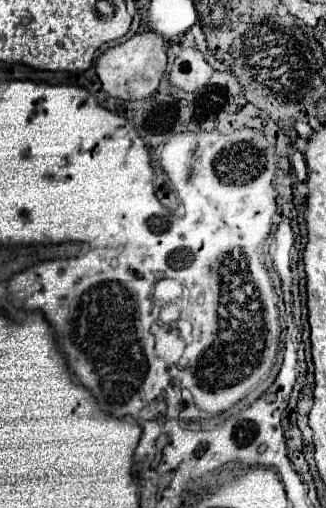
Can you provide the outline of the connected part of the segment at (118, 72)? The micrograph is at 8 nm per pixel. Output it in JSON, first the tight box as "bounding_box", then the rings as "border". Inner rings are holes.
{"bounding_box":[96,31,168,101],"border":[[[152,31],[138,33],[130,37],[128,41],[106,49],[96,61],[96,73],[100,77],[102,89],[108,95],[120,97],[124,101],[150,97],[156,91],[160,77],[166,71],[166,49],[168,49],[166,41],[158,33],[152,33]]]}

